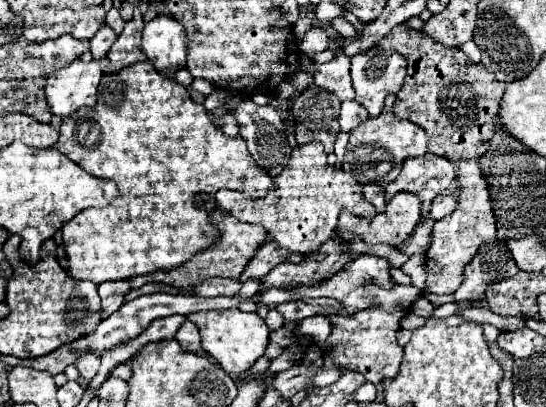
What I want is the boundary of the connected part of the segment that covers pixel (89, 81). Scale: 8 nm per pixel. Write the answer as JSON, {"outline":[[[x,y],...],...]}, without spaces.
{"outline":[[[78,58],[70,66],[50,74],[44,90],[52,114],[66,118],[80,106],[94,106],[104,66],[106,60],[84,62]]]}

